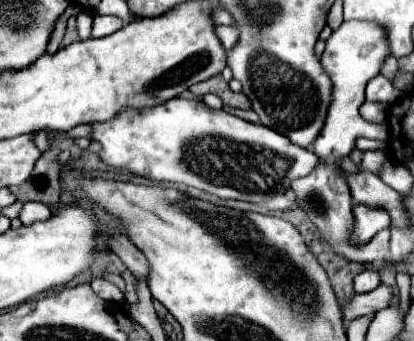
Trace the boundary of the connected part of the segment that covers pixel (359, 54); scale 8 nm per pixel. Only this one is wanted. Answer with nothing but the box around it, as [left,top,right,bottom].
[291,21,390,263]

